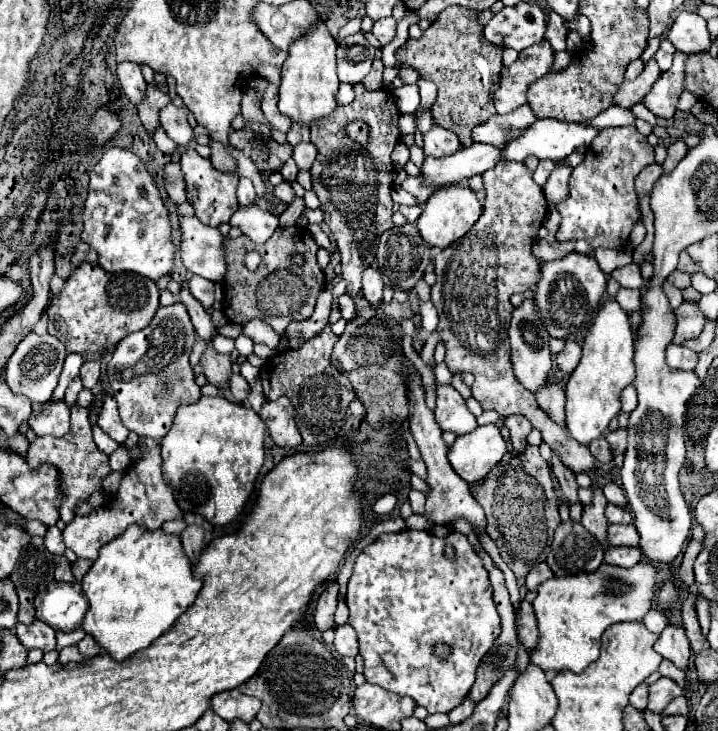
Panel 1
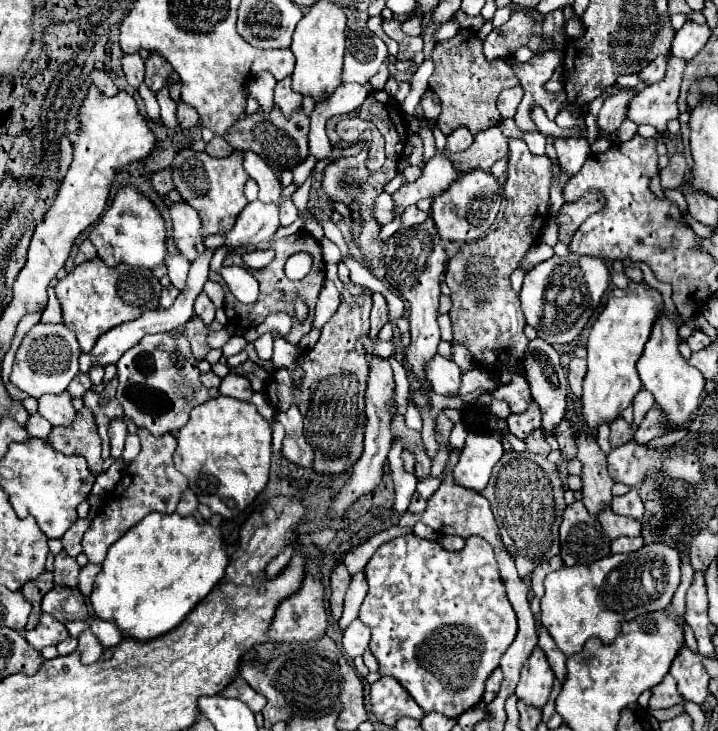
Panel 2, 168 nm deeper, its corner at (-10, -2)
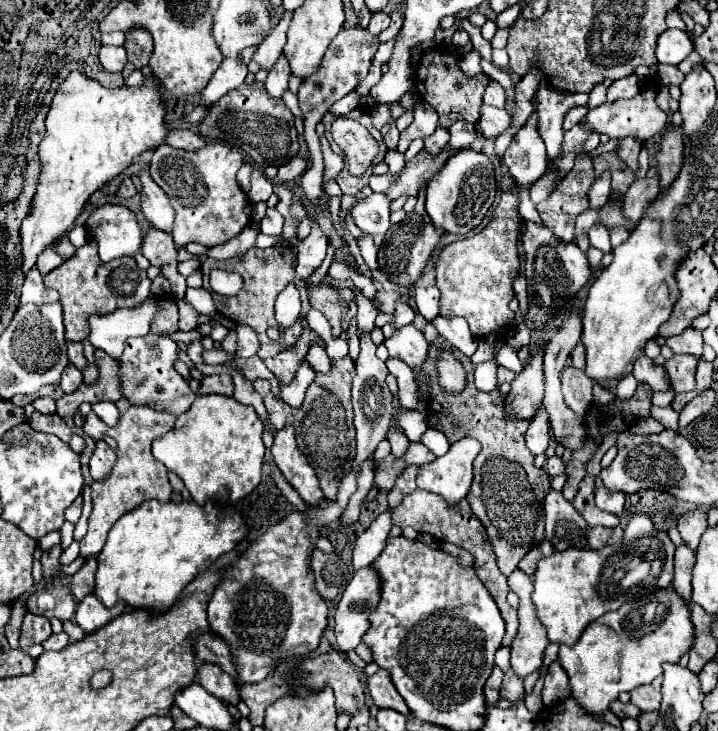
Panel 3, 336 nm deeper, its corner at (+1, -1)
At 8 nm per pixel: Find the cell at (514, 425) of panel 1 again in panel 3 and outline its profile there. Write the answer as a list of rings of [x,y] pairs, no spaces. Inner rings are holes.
[[[540,349],[530,365],[524,367],[520,375],[512,381],[512,391],[508,395],[508,417],[512,419],[530,419],[544,399],[544,367],[542,367],[544,349]]]

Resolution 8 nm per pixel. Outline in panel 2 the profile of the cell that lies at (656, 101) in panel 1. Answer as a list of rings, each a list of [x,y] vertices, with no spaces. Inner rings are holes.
[[[671,56],[665,78],[661,82],[643,88],[633,98],[627,118],[631,118],[635,124],[651,124],[659,130],[659,134],[665,134],[667,122],[679,118],[677,98],[679,98],[685,64],[687,60]]]

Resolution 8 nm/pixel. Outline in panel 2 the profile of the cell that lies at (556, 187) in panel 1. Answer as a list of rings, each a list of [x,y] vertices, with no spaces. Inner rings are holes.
[[[555,138],[555,150],[557,150],[557,158],[559,158],[561,168],[569,178],[581,170],[581,166],[585,164],[585,160],[591,154],[589,142],[575,140],[575,138],[567,138],[567,140]]]

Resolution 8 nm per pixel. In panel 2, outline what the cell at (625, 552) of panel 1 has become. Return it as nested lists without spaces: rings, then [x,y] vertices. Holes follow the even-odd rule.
[[[617,538],[611,542],[611,552],[613,554],[631,554],[637,552],[639,548],[643,548],[643,538]]]

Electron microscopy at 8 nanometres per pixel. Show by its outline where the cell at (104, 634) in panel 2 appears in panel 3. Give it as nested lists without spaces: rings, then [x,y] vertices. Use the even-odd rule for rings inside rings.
[[[90,593],[90,595],[84,597],[84,601],[78,605],[78,609],[76,609],[76,613],[74,613],[74,619],[76,619],[76,623],[78,623],[86,633],[90,633],[90,631],[94,631],[94,629],[100,629],[102,625],[106,625],[106,623],[112,621],[114,617],[122,615],[124,609],[126,609],[124,601],[116,603],[112,609],[106,609],[106,607],[98,601],[98,597],[96,597],[94,593]]]

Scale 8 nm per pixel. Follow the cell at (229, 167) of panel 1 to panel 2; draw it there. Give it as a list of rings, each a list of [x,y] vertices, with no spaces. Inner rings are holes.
[[[215,136],[209,144],[207,144],[207,154],[209,156],[215,156],[215,158],[227,158],[227,154],[231,156],[233,148],[229,146],[229,142],[221,136]]]

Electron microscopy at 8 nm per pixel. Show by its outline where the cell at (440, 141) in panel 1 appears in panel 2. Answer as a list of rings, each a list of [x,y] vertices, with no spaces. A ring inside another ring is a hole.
[[[457,128],[457,130],[453,130],[453,132],[447,136],[447,146],[445,146],[445,150],[447,150],[449,154],[455,154],[455,152],[467,150],[471,144],[473,144],[473,134],[471,134],[469,130],[465,130],[465,128]]]

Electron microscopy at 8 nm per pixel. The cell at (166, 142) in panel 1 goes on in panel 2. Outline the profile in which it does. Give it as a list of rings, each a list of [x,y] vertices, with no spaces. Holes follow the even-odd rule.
[[[147,86],[139,88],[139,94],[141,94],[141,98],[145,100],[147,116],[149,116],[157,126],[163,126],[163,120],[161,120],[161,116],[159,116],[159,102],[157,102],[157,98],[151,94],[151,90],[149,90]]]

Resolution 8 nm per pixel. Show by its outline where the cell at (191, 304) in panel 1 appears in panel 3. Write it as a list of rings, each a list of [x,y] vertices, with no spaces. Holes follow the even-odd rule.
[[[150,229],[144,235],[140,253],[158,269],[162,269],[162,275],[168,279],[174,289],[174,295],[184,295],[187,289],[186,279],[176,271],[176,245],[172,241],[172,235],[162,233],[158,229]]]

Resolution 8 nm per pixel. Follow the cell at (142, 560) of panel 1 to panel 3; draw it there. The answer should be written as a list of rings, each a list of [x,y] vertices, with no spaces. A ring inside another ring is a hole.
[[[211,500],[203,506],[194,501],[180,501],[180,503],[146,501],[144,505],[132,509],[130,513],[124,513],[124,517],[120,517],[120,521],[116,521],[116,525],[110,529],[108,541],[98,555],[96,589],[94,589],[96,597],[106,607],[114,607],[118,601],[124,601],[134,609],[146,607],[146,609],[164,611],[166,607],[170,607],[178,599],[182,589],[198,575],[200,569],[205,569],[214,563],[222,553],[234,551],[238,543],[246,537],[248,533],[246,523],[242,515],[234,509],[234,505],[226,507],[224,523],[221,523],[221,517],[219,519],[220,513],[220,507]]]

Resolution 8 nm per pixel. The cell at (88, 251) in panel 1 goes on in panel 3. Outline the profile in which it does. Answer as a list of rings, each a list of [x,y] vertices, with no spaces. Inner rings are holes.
[[[64,235],[64,237],[54,245],[54,249],[56,249],[56,253],[58,253],[62,259],[68,259],[68,257],[74,255],[74,251],[76,251],[76,247],[70,243],[68,235]]]

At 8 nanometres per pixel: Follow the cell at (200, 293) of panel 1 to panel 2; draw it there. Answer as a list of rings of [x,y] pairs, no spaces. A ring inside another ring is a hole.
[[[205,292],[199,294],[199,298],[195,300],[195,314],[209,326],[215,320],[215,304],[209,300],[209,296]]]

